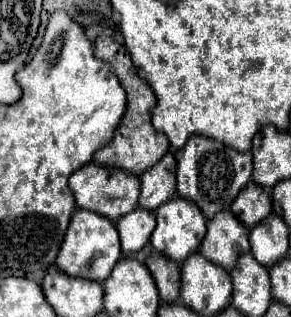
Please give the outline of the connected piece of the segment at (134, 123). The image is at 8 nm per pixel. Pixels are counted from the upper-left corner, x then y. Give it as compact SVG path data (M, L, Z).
M104 29L98 39L94 41L94 55L100 59L100 61L106 61L112 65L112 71L116 73L116 77L120 79L120 85L124 87L126 95L128 95L128 107L126 107L126 113L122 117L122 123L120 127L116 129L116 135L112 139L112 143L108 147L102 147L94 153L94 163L100 165L100 167L112 167L112 169L122 169L122 171L128 171L136 177L140 177L144 171L148 171L152 165L156 165L164 153L168 153L170 149L170 143L168 139L154 131L152 127L152 109L156 105L156 95L152 91L152 87L148 83L144 83L142 77L138 77L138 71L128 55L128 51L114 41L114 33L110 29Z

